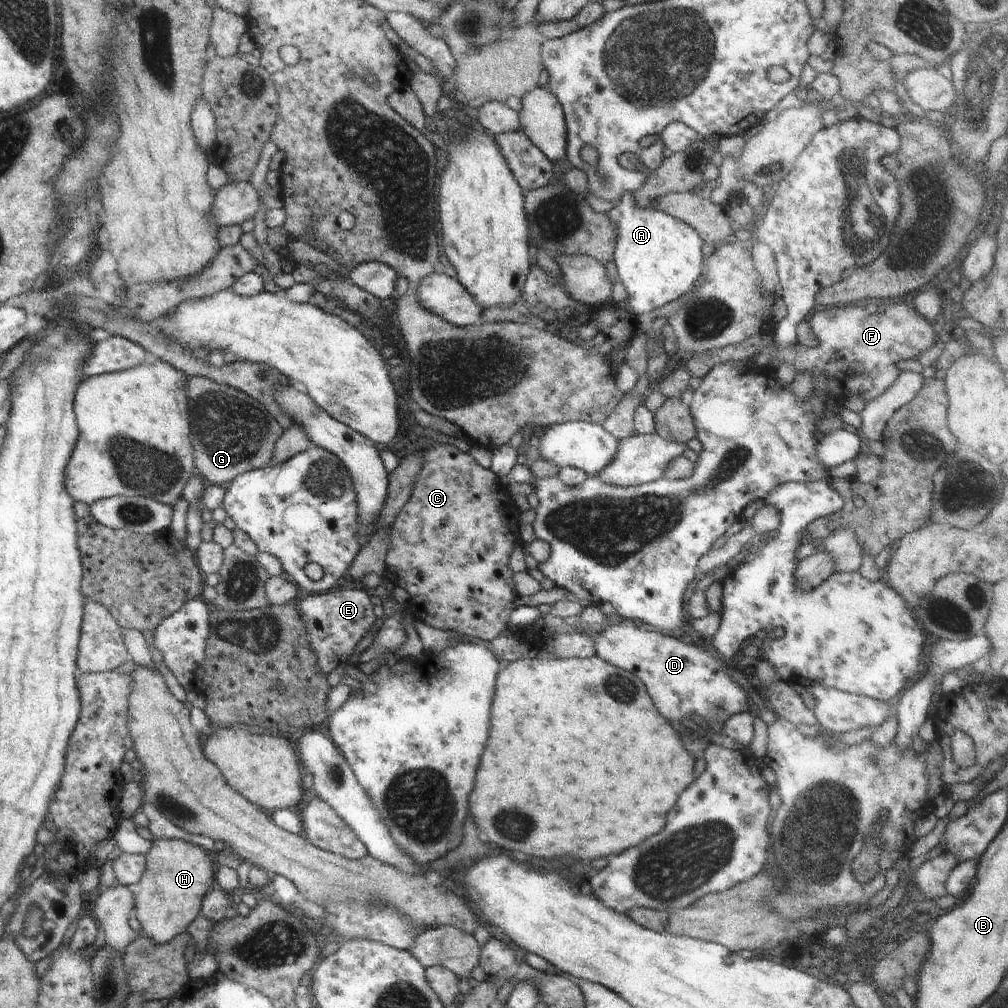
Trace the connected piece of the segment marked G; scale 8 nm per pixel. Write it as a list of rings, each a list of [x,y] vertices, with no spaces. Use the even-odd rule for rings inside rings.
[[[208,377],[188,378],[191,440],[199,474],[213,485],[227,486],[239,474],[261,469],[270,463],[275,444],[282,436],[279,422],[250,395],[217,383]],[[224,416],[232,416],[226,420]]]

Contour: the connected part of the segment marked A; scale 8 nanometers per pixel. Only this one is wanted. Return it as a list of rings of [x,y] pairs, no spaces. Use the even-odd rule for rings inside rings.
[[[632,193],[624,194],[621,201],[607,212],[607,217],[615,225],[616,231],[613,250],[616,278],[624,284],[628,292],[627,306],[630,306],[636,315],[659,309],[694,288],[694,284],[704,273],[702,261],[705,254],[703,253],[702,237],[692,228],[692,225],[689,225],[684,219],[680,220],[654,208],[642,208],[635,201]]]

